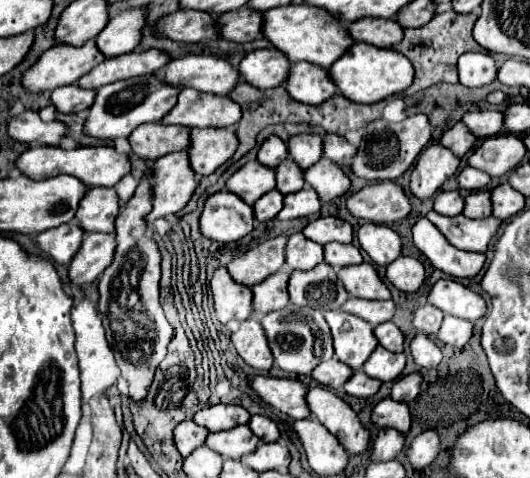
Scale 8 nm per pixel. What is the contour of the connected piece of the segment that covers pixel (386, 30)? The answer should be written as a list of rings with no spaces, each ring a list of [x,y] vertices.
[[[367,17],[349,25],[353,41],[363,41],[375,47],[393,47],[403,39],[403,29],[395,19]]]

